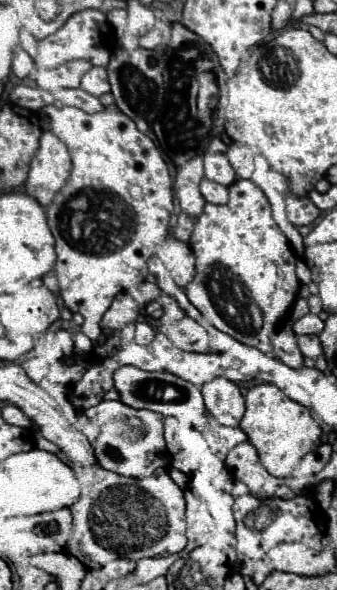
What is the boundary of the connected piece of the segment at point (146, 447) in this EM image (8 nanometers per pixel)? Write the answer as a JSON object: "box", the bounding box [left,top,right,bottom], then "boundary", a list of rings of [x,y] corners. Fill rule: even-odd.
{"box":[78,400,166,478],"boundary":[[[102,400],[98,406],[92,406],[92,408],[84,410],[82,414],[84,414],[84,422],[78,426],[78,430],[90,440],[90,444],[94,448],[94,456],[102,468],[122,474],[122,476],[130,476],[130,478],[146,478],[146,476],[154,474],[158,468],[166,466],[166,464],[156,464],[160,460],[166,460],[166,442],[162,436],[164,416],[158,416],[156,412],[150,412],[150,410],[128,408],[120,400],[116,400],[116,402]],[[130,418],[142,420],[140,430],[130,428],[130,424],[128,424]],[[110,448],[120,452],[120,462],[108,456],[106,450],[110,450]]]}

